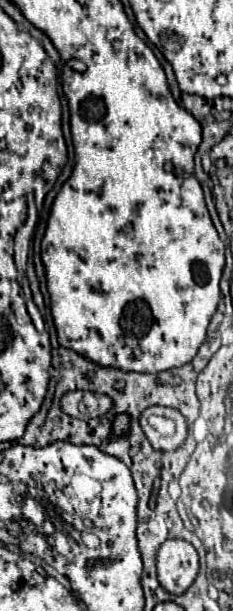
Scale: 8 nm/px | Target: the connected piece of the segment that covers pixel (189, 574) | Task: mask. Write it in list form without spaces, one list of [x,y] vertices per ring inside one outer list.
[[[171,538],[157,552],[159,584],[171,594],[183,594],[199,572],[199,556],[191,542]]]

